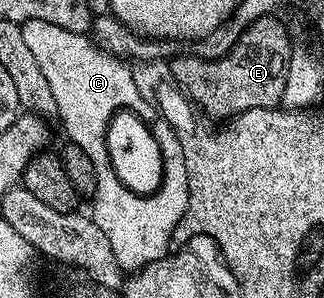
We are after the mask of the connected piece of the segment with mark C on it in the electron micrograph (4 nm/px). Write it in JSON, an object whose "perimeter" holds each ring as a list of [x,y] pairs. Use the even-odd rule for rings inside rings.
{"perimeter":[[[29,20],[22,23],[25,45],[29,52],[33,52],[37,60],[37,68],[41,68],[49,88],[53,91],[53,100],[57,111],[57,118],[63,121],[63,130],[70,141],[76,144],[93,160],[93,168],[97,168],[97,192],[93,199],[95,211],[93,217],[97,228],[105,232],[105,240],[113,248],[113,256],[117,256],[119,265],[124,271],[134,272],[167,257],[171,233],[175,225],[181,220],[186,205],[189,204],[189,184],[185,170],[185,160],[180,156],[178,145],[167,146],[165,150],[166,162],[164,164],[163,182],[151,194],[138,194],[131,191],[118,179],[117,172],[111,166],[109,152],[107,151],[107,126],[119,111],[127,110],[130,113],[142,115],[143,109],[148,109],[149,103],[137,92],[137,84],[133,84],[131,66],[106,51],[99,49],[87,34],[69,32],[69,28],[61,28],[57,24],[49,24],[45,20]]]}

